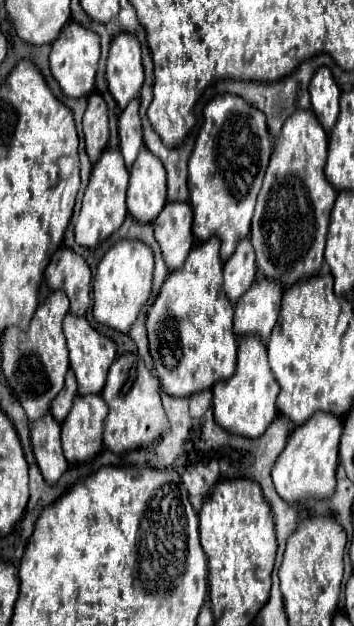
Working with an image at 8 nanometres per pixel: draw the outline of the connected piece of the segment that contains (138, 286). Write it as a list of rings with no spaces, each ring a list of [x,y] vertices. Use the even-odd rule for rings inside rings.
[[[119,240],[105,252],[93,278],[95,320],[119,332],[129,332],[143,302],[151,294],[151,278],[153,278],[153,250],[141,240]]]

